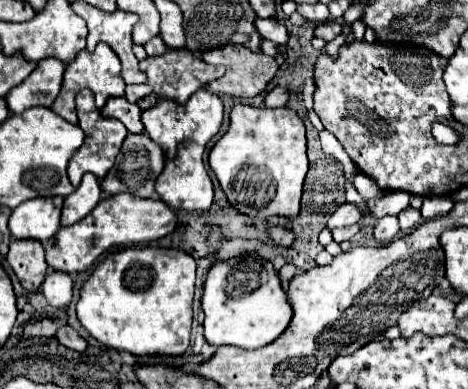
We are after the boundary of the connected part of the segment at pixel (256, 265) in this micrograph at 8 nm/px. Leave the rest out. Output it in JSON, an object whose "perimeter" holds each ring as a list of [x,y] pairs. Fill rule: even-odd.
{"perimeter":[[[255,255],[235,257],[223,263],[215,263],[207,273],[203,287],[203,335],[209,345],[235,345],[241,349],[259,349],[275,341],[289,325],[293,311],[287,303],[287,295],[281,289],[279,275],[271,261]]]}

